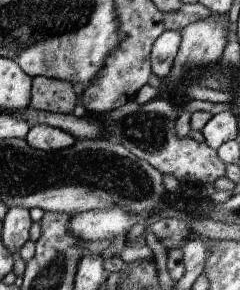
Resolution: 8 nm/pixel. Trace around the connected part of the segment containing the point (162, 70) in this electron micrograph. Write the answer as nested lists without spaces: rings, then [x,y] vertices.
[[[165,30],[151,47],[151,73],[162,81],[173,66],[176,54],[181,44],[180,30]]]

